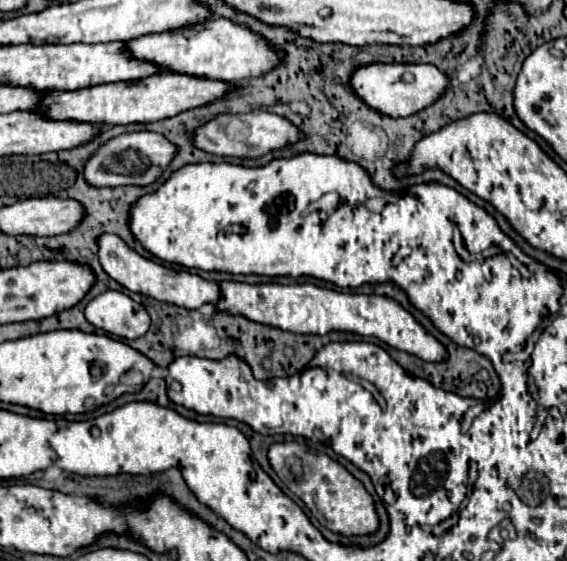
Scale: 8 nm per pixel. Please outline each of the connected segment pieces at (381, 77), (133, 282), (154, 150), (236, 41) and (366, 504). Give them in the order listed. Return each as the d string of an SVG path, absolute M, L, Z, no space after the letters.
M364 64L358 66L350 74L350 86L354 86L354 94L368 106L374 108L376 112L382 112L384 116L390 118L400 118L400 116L410 116L416 114L418 110L430 106L436 102L448 80L446 76L432 64Z
M102 234L98 236L98 260L104 268L104 272L112 278L118 280L118 284L122 284L124 288L128 288L130 292L136 294L144 294L150 298L156 298L160 302L168 302L168 304L176 304L188 310L196 310L204 304L216 302L220 296L218 290L218 282L208 282L196 274L190 274L186 270L172 270L166 266L160 266L144 256L140 256L138 252L130 250L118 236L114 234Z
M124 132L116 138L110 138L104 142L84 164L84 180L86 184L94 188L114 188L114 186L126 186L126 184L138 184L146 186L154 182L162 170L172 160L176 148L156 132Z
M224 18L202 20L202 24L188 24L186 28L160 32L158 36L140 36L138 40L130 40L130 52L134 52L138 60L150 60L150 64L158 64L162 72L222 82L240 82L260 76L280 62L280 56L272 52L264 38Z
M278 442L268 448L268 460L280 480L308 506L322 526L338 534L370 534L378 528L378 516L374 510L372 496L364 490L362 482L356 480L342 464L326 454L308 452L308 448L296 442Z

